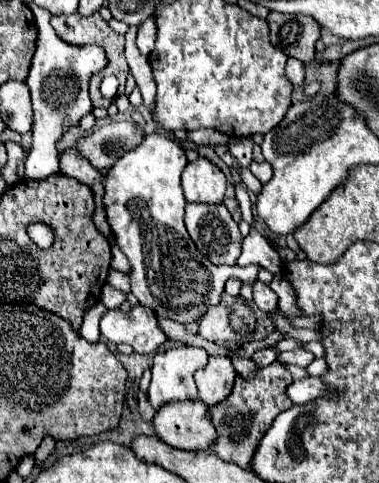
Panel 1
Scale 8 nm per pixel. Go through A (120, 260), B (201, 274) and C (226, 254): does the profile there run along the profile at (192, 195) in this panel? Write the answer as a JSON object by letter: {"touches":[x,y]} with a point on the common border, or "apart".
{"A":"apart","B":{"touches":[181,184]},"C":{"touches":[204,203]}}

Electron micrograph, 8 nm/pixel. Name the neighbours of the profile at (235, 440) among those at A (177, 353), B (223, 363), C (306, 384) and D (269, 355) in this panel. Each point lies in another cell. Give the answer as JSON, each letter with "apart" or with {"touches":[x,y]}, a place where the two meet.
{"A":"apart","B":{"touches":[227,394]},"C":{"touches":[286,393]},"D":{"touches":[268,364]}}

